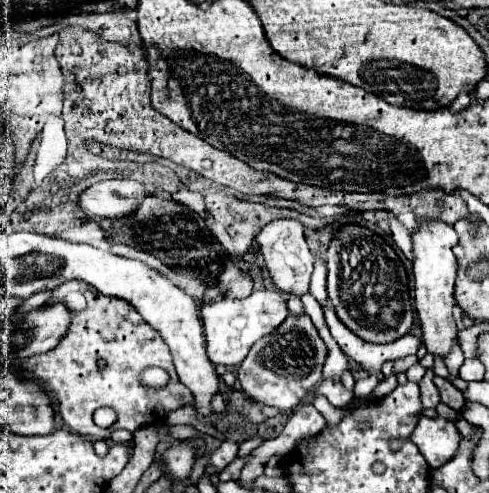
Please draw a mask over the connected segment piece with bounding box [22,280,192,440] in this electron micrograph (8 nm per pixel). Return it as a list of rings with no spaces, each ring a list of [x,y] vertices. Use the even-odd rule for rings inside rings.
[[[70,280],[54,288],[50,302],[52,300],[64,302],[70,312],[74,312],[74,324],[70,324],[70,332],[62,338],[58,348],[24,360],[22,374],[26,378],[34,376],[30,380],[36,380],[44,390],[54,392],[58,410],[74,432],[96,440],[108,440],[114,430],[134,432],[142,426],[160,424],[166,420],[168,412],[176,410],[184,402],[192,402],[190,390],[180,384],[178,374],[170,364],[170,350],[166,342],[126,300],[102,296],[86,282],[78,280]],[[98,358],[104,358],[104,368],[96,364]],[[150,366],[158,366],[168,372],[170,382],[164,388],[152,390],[142,384],[142,370]],[[102,406],[110,406],[118,414],[118,422],[108,430],[98,428],[92,420],[94,410]]]

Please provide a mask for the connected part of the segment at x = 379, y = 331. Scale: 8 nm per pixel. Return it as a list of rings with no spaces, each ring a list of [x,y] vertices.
[[[342,226],[328,248],[328,298],[346,328],[374,344],[388,344],[412,326],[412,308],[406,270],[394,248],[366,226]]]

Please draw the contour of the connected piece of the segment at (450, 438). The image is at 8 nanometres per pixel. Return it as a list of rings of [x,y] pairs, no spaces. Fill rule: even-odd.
[[[434,418],[424,422],[430,425],[416,425],[410,440],[420,448],[430,468],[436,470],[454,458],[456,450],[460,448],[462,436],[450,420]]]

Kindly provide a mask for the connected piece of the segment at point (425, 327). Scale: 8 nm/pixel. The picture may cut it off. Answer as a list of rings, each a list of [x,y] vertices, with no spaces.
[[[440,220],[420,222],[420,228],[412,236],[412,242],[414,242],[414,256],[416,256],[414,258],[414,276],[416,276],[414,300],[416,300],[416,312],[422,328],[422,342],[430,354],[446,358],[452,346],[458,344],[456,320],[452,316],[452,308],[456,304],[454,300],[456,258],[452,254],[452,246],[458,244],[458,234],[452,226]]]

